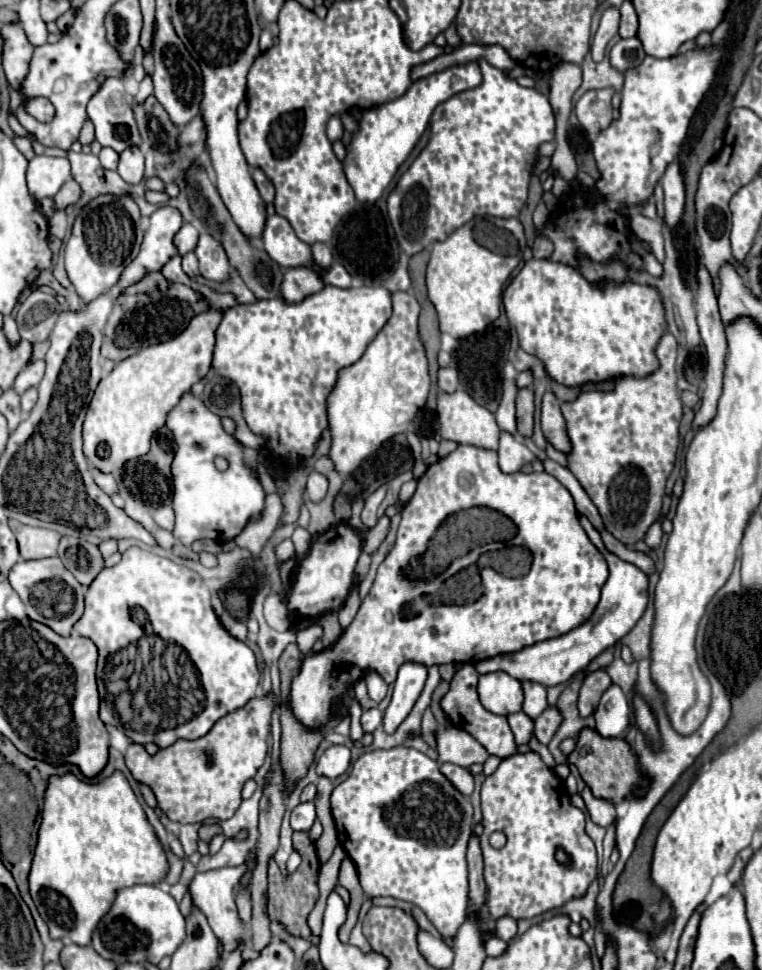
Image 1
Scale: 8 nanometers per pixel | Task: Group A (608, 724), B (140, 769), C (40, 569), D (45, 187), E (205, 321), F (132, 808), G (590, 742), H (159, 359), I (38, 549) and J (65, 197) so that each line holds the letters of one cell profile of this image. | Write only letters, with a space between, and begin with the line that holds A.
A
B
C
D
E H
F
G
I
J

